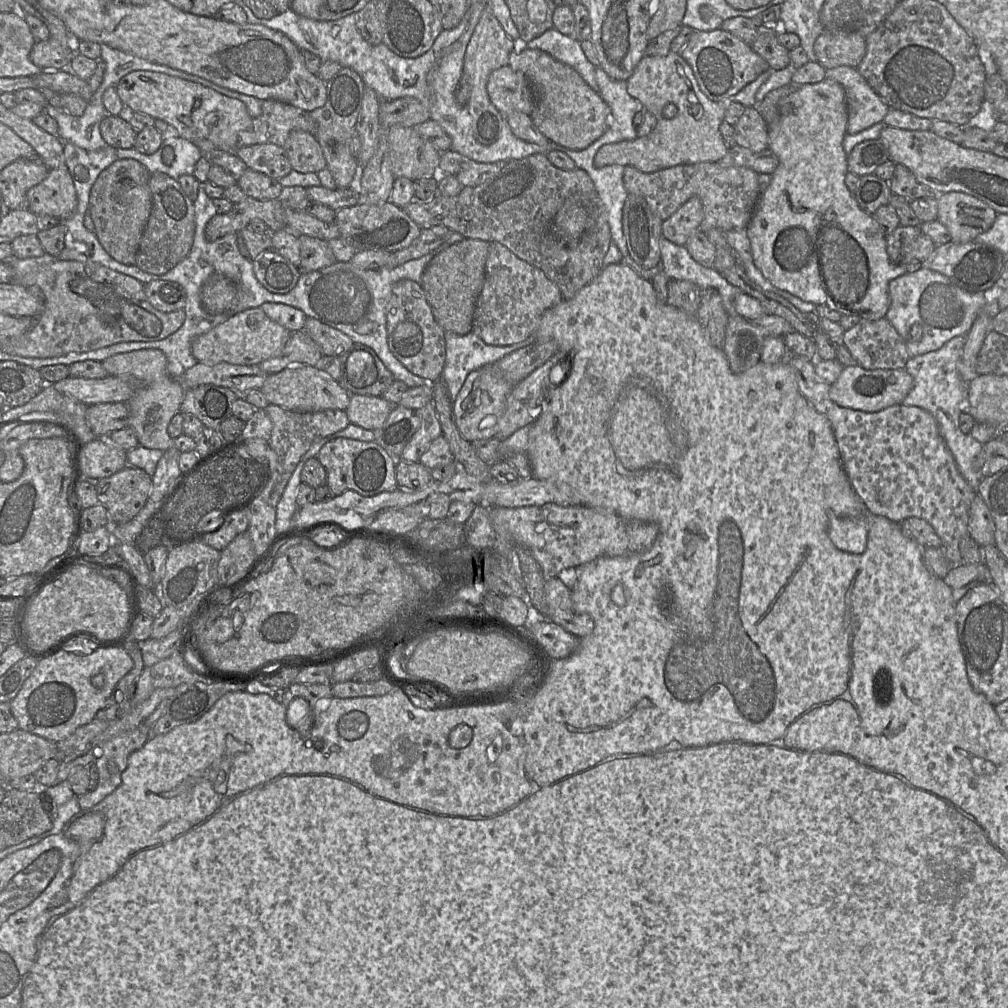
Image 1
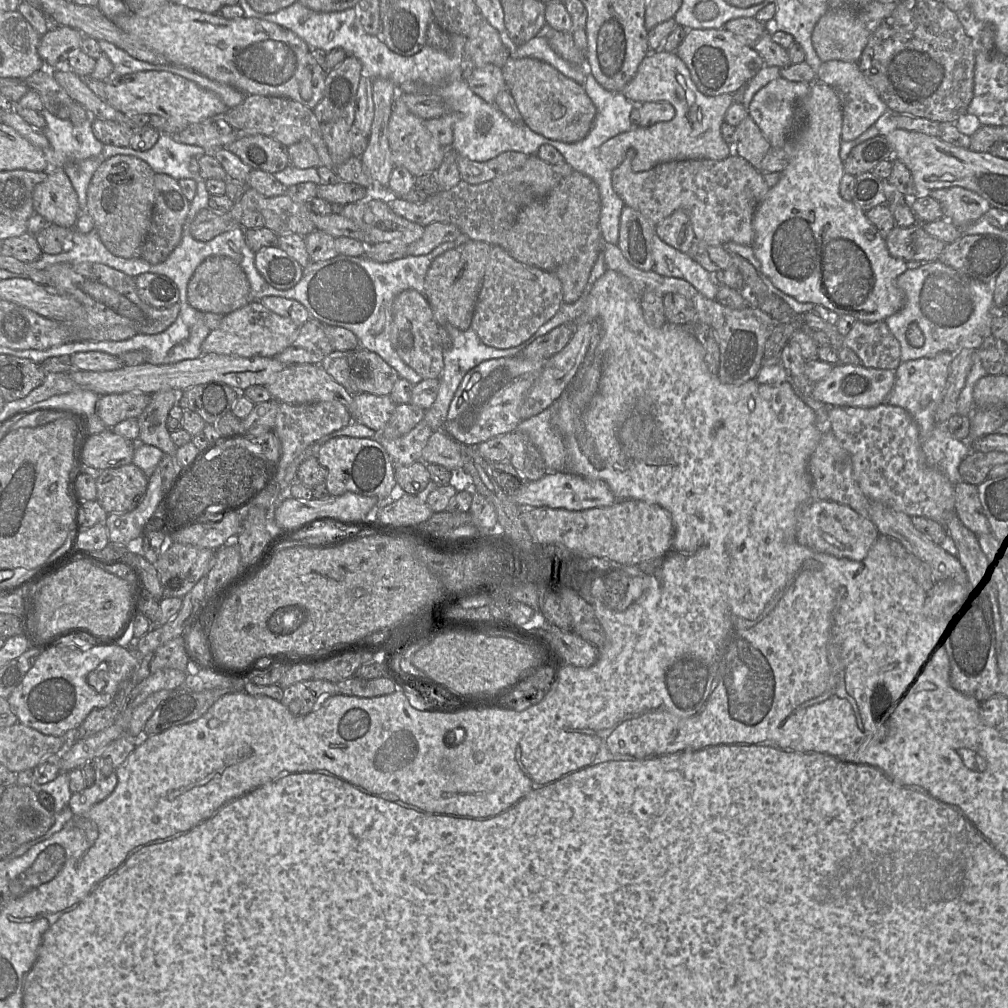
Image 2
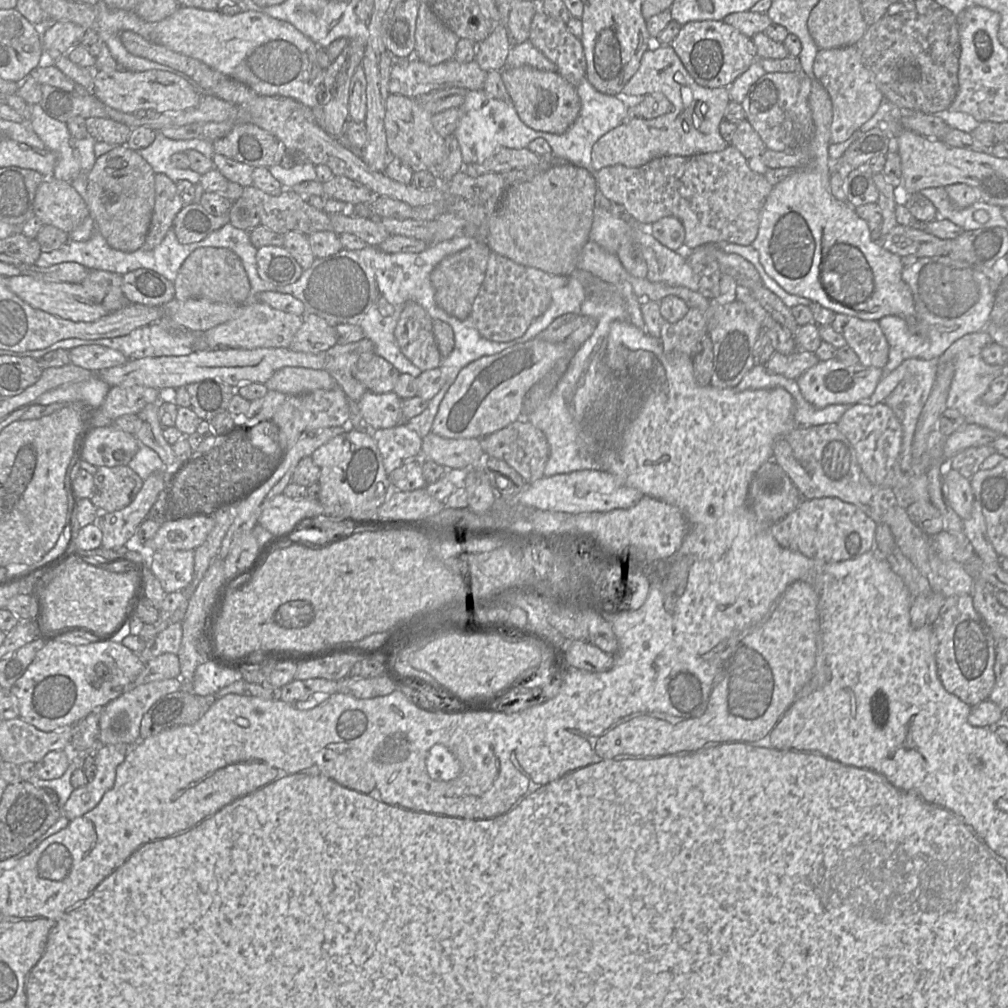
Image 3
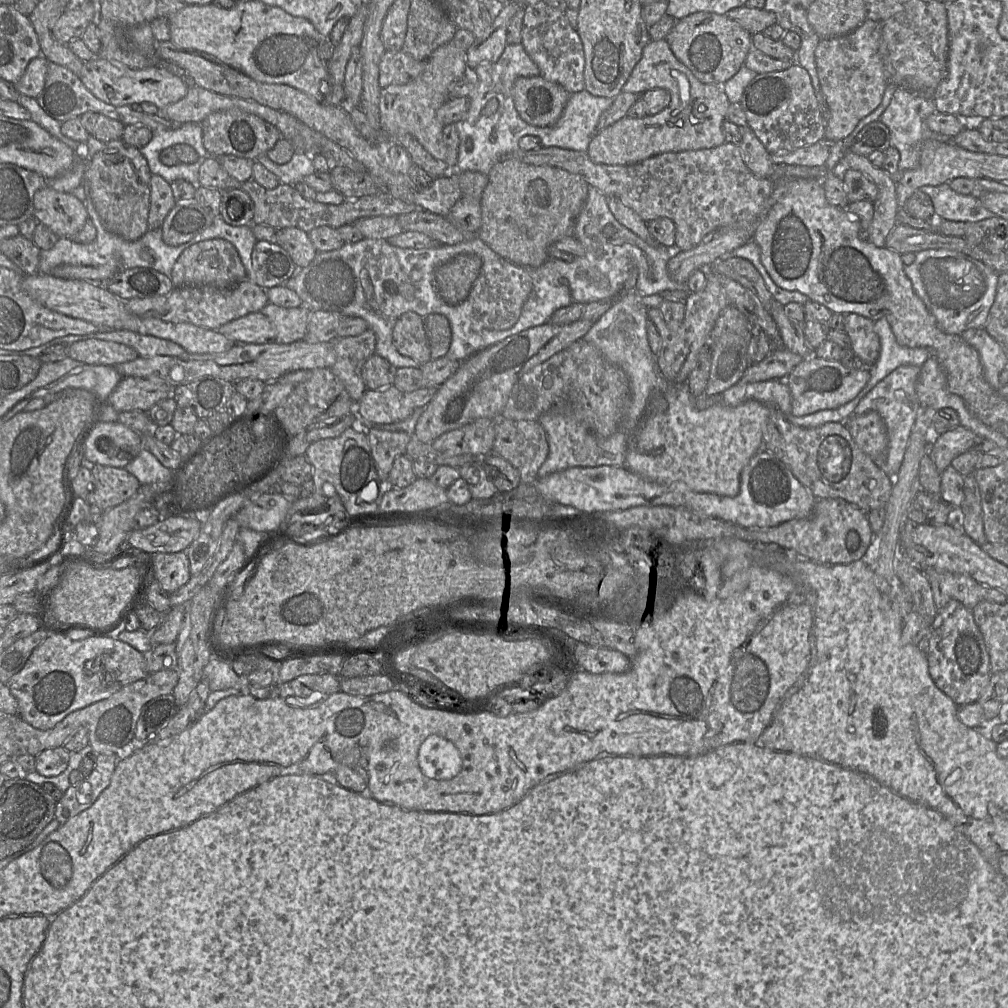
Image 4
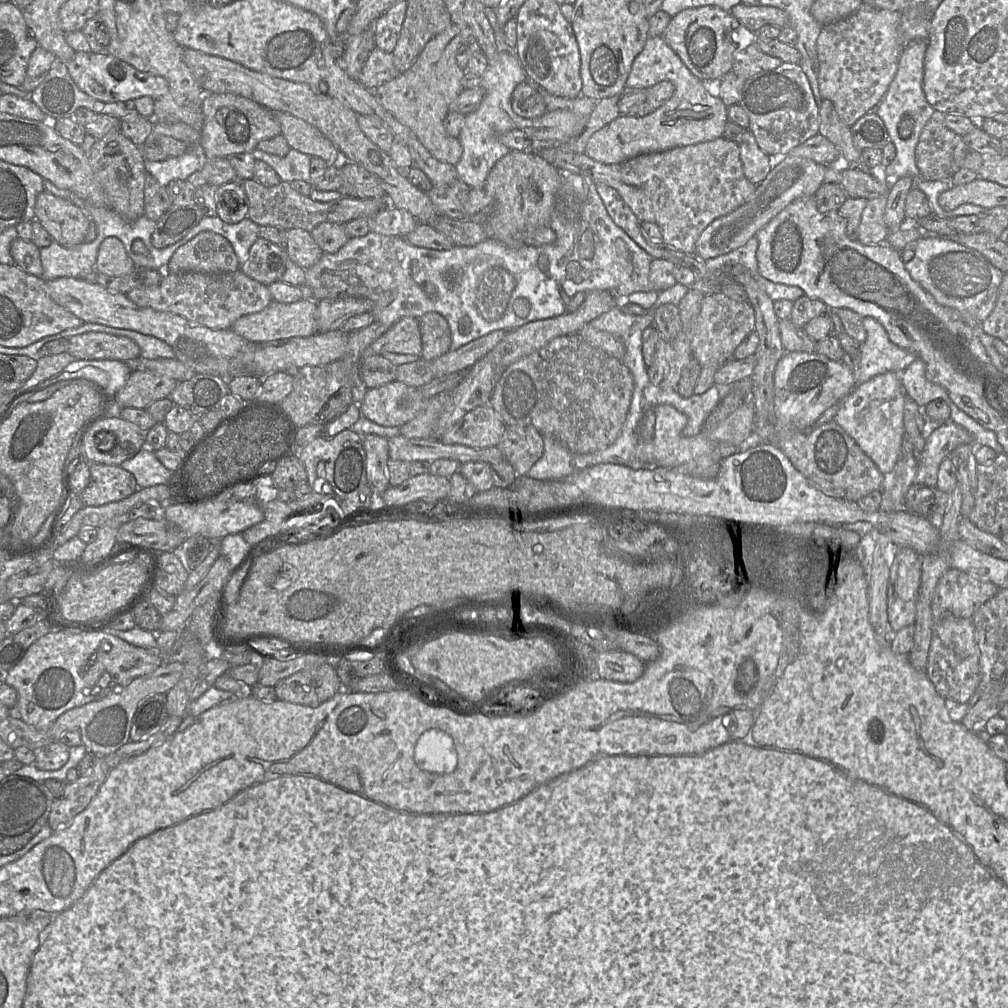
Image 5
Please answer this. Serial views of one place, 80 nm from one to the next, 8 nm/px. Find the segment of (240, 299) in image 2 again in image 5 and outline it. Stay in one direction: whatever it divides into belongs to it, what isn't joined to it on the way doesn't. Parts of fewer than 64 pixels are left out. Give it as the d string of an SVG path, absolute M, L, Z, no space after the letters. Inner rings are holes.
M203 231L175 251L165 273L227 273L238 270L240 263L231 243L217 233Z

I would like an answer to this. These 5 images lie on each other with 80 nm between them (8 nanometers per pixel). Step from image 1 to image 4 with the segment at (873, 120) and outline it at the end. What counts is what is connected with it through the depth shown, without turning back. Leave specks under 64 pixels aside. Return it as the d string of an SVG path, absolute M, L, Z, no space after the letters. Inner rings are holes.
M866 19L858 28L845 36L821 40L815 50L817 76L828 106L825 140L829 144L847 138L859 122L882 102L889 82L879 54L880 23Z

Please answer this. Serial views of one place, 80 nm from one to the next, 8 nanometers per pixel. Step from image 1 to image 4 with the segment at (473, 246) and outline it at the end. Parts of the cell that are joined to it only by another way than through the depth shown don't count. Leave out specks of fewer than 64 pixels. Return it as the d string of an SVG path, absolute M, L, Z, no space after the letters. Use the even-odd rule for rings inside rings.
M475 254L458 255L437 267L434 281L438 294L449 305L463 302L480 275L481 268L482 260Z

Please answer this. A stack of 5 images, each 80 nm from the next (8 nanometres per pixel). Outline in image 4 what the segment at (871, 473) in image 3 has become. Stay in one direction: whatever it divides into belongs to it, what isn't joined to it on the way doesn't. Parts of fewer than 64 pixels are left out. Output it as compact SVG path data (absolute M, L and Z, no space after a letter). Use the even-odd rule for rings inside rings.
M875 411L852 414L844 422L857 446L880 468L877 461L886 460L888 433L884 420Z

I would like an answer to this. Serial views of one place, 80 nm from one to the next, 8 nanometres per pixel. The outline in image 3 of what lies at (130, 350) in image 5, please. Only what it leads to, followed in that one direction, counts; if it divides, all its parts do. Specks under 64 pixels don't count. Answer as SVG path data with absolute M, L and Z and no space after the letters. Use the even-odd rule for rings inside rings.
M97 344L82 345L69 350L71 363L92 372L119 366L128 359L119 351Z

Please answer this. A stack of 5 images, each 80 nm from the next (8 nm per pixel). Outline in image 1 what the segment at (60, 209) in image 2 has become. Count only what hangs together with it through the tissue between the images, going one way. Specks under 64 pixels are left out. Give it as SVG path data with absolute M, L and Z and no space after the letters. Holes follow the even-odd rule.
M64 162L50 166L47 177L27 192L28 208L37 216L48 215L65 221L75 212L78 200L71 174Z

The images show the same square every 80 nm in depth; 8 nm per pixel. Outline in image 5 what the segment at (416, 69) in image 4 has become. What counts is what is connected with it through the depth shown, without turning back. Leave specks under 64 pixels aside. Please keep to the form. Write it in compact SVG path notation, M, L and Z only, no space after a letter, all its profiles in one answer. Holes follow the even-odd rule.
M374 47L364 63L357 82L368 90L374 91L399 76L400 73L402 72L395 66L391 52Z

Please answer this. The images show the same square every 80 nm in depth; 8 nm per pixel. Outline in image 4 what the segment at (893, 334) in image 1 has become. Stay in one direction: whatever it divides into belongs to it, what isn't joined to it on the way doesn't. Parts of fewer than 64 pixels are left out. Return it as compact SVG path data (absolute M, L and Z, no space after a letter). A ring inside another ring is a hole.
M855 313L844 315L845 333L851 341L851 348L860 358L864 365L870 366L874 364L880 355L880 339L874 330L874 321Z

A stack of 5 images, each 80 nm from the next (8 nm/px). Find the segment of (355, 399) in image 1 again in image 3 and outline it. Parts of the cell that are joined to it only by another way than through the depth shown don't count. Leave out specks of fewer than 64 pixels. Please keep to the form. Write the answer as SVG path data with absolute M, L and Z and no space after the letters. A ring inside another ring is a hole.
M367 390L357 404L370 431L392 428L402 423L402 399L393 391L374 393Z

